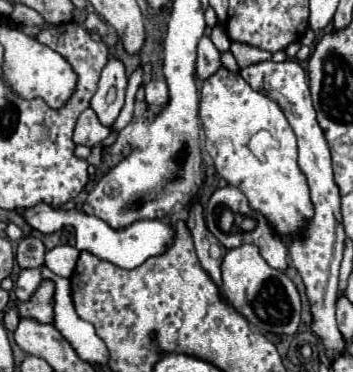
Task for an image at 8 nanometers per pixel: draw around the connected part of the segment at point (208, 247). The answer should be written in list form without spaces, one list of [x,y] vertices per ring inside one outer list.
[[[191,205],[187,229],[193,235],[193,243],[195,243],[195,251],[201,261],[201,267],[207,271],[207,275],[213,279],[213,283],[217,287],[221,287],[223,285],[221,283],[221,261],[223,261],[227,249],[223,245],[219,245],[219,241],[207,229],[207,225],[203,221],[201,205]]]

